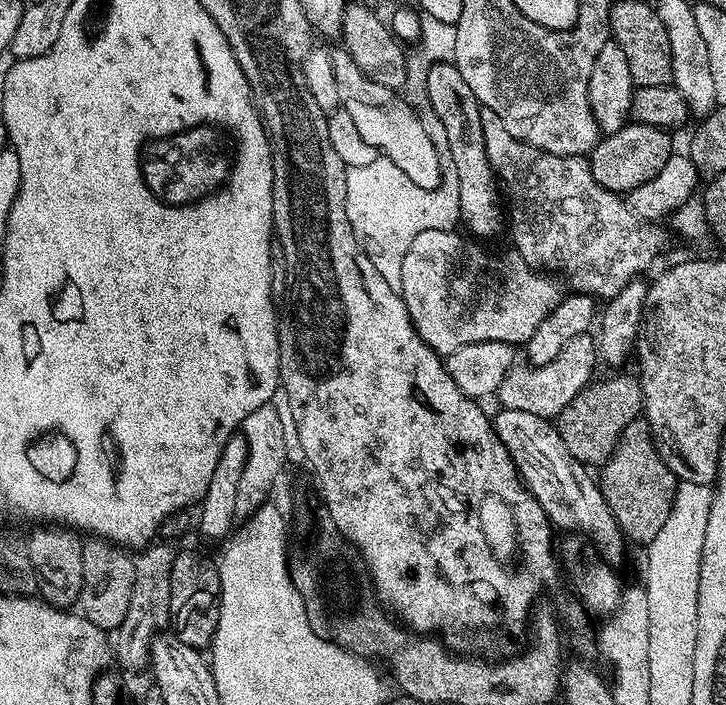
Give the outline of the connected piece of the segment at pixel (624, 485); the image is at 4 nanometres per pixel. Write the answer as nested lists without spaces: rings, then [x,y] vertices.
[[[635,420],[630,422],[630,426],[626,426],[626,430],[622,430],[612,457],[604,463],[599,472],[599,488],[625,541],[632,543],[633,540],[640,546],[647,546],[654,534],[662,530],[666,518],[670,518],[678,483],[676,475],[669,470],[666,462],[662,462],[658,454],[647,420]]]

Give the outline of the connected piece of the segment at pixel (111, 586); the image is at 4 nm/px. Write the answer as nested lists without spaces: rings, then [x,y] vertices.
[[[88,538],[83,541],[83,545],[79,615],[94,622],[94,626],[115,630],[120,627],[122,618],[126,618],[126,610],[130,606],[130,589],[134,586],[136,561],[120,545],[111,544],[108,540]]]

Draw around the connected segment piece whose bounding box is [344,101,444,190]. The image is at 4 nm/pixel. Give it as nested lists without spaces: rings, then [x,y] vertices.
[[[348,101],[344,104],[344,111],[350,114],[362,140],[374,146],[385,159],[394,162],[416,186],[426,190],[439,188],[444,173],[444,166],[440,162],[442,156],[426,133],[424,121],[404,103],[392,103],[372,105]]]

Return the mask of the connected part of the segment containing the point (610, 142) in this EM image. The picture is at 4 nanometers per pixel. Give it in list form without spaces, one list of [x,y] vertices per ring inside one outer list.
[[[629,122],[622,130],[605,135],[592,149],[588,160],[594,182],[617,194],[627,194],[642,186],[642,182],[650,182],[668,161],[668,136],[665,129],[635,122]]]

